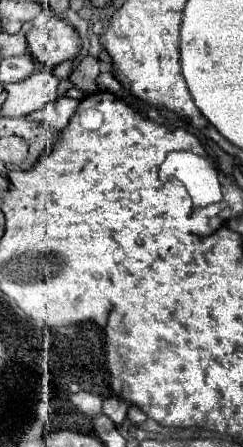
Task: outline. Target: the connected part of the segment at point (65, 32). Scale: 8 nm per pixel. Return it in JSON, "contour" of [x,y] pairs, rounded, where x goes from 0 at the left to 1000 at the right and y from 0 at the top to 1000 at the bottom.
{"contour":[[[222,38],[222,60],[181,60],[181,65],[132,60],[107,78],[107,92],[123,119],[198,154],[222,154],[272,132],[280,136],[313,132],[337,110],[337,87],[321,69],[288,51],[230,38]]]}

